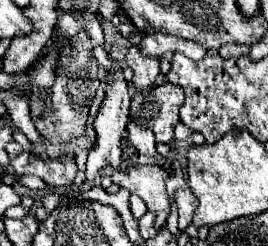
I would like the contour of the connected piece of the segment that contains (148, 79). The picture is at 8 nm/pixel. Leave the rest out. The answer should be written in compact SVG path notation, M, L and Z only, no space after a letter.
M132 46L126 54L126 64L132 68L134 72L134 78L132 78L132 84L136 88L146 88L146 86L152 86L158 76L160 76L160 64L158 64L158 58L144 58L140 56L140 50L136 46Z

